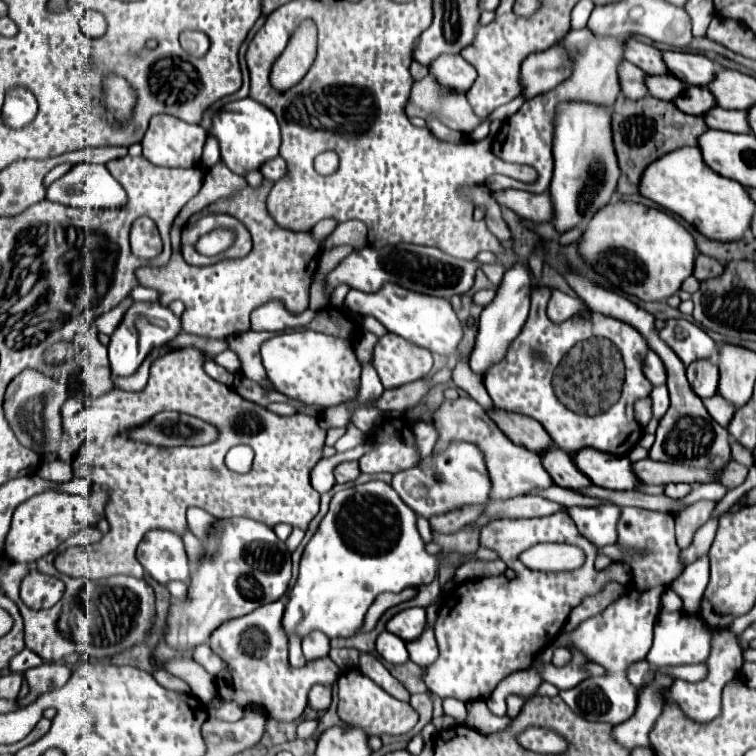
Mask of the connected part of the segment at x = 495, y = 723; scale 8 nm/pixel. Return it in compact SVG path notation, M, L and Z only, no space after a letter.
M482 700L472 704L469 701L466 703L466 707L468 711L466 725L482 734L504 731L512 721L508 716L493 715L487 708L485 701Z

